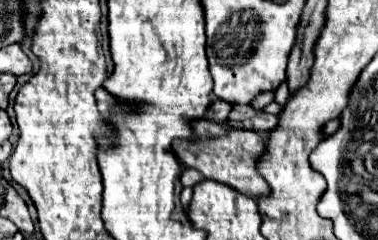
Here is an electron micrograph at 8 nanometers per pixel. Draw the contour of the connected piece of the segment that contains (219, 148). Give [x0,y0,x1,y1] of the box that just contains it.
[173,129,269,197]

